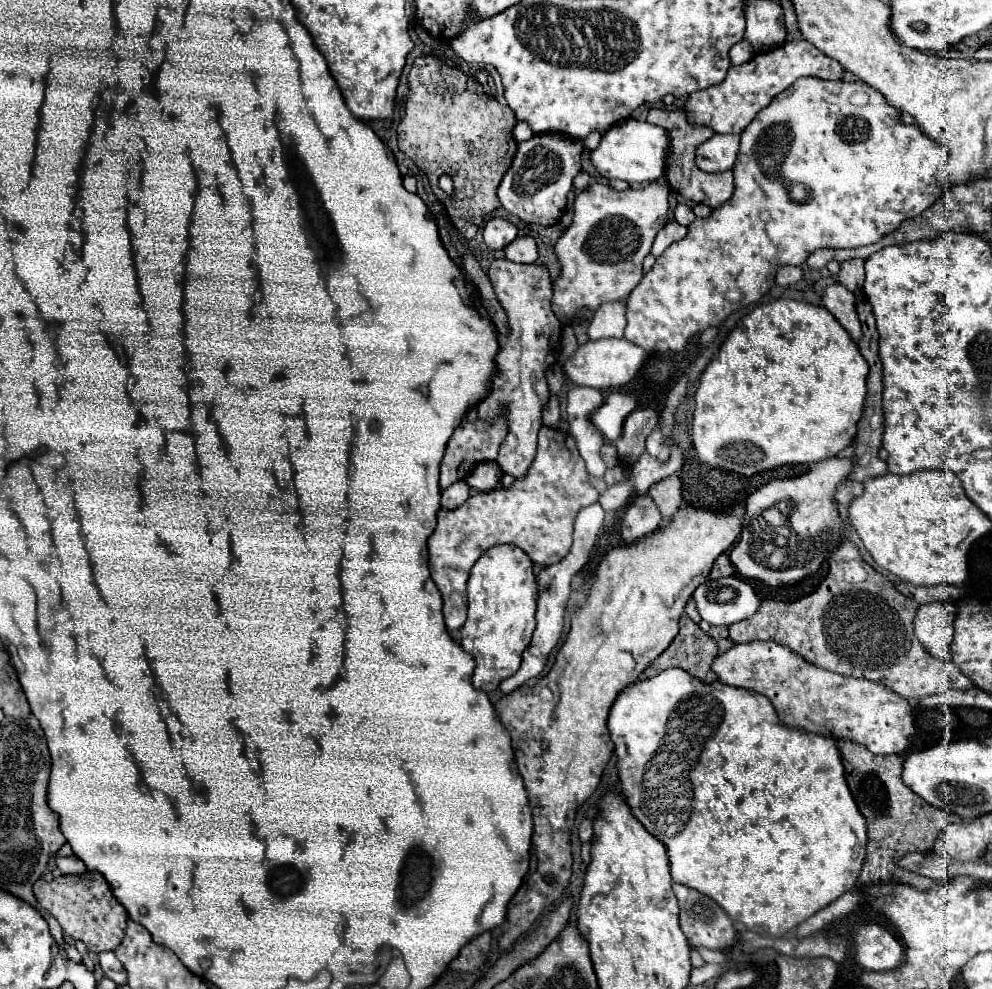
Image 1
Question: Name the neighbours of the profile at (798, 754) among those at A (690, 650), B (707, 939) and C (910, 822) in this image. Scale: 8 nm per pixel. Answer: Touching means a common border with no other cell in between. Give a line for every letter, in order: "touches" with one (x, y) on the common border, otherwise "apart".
A: touches (683, 670)
B: touches (706, 895)
C: touches (857, 808)

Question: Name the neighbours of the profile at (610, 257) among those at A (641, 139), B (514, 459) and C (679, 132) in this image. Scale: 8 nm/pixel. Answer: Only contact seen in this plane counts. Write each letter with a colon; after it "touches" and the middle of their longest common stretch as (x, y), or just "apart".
A: touches (657, 178)
B: touches (551, 306)
C: touches (667, 183)

